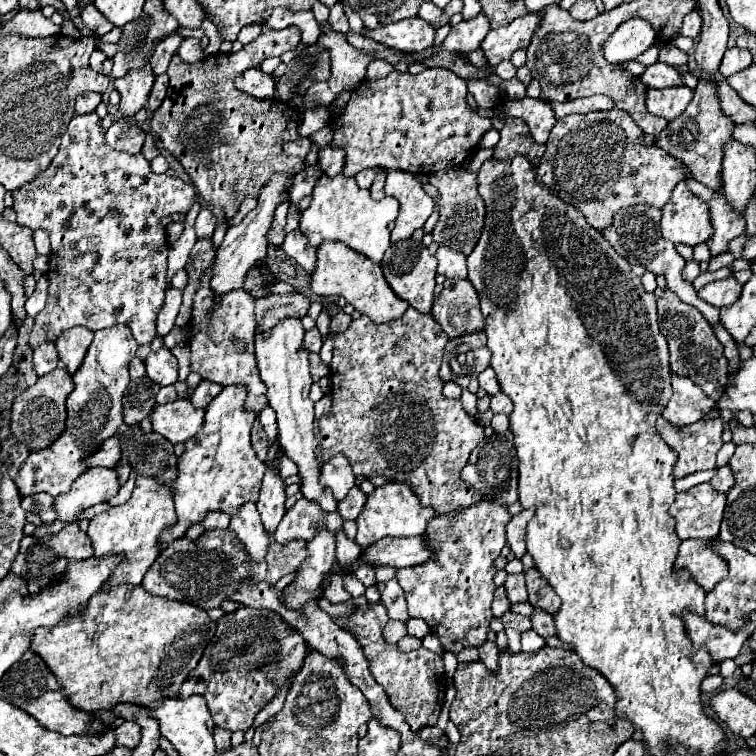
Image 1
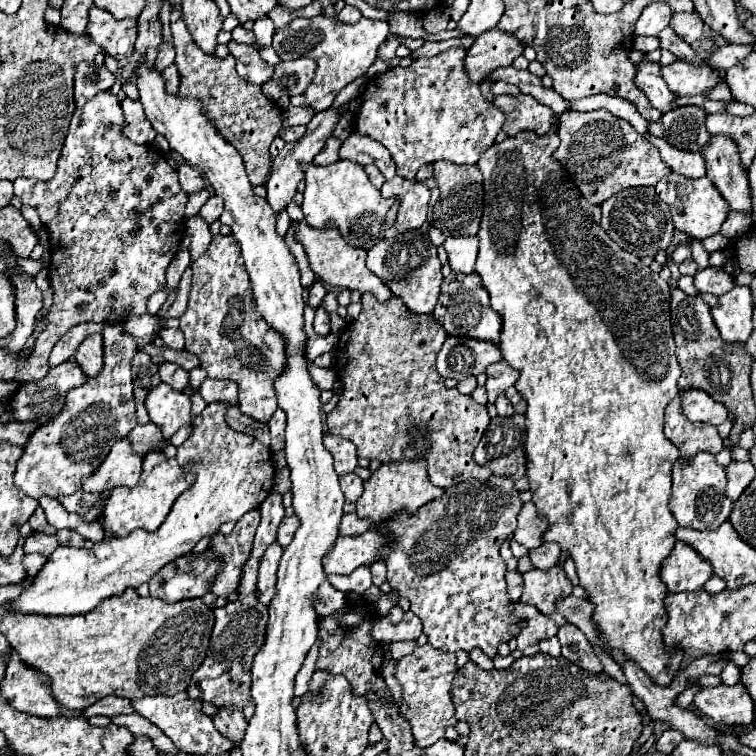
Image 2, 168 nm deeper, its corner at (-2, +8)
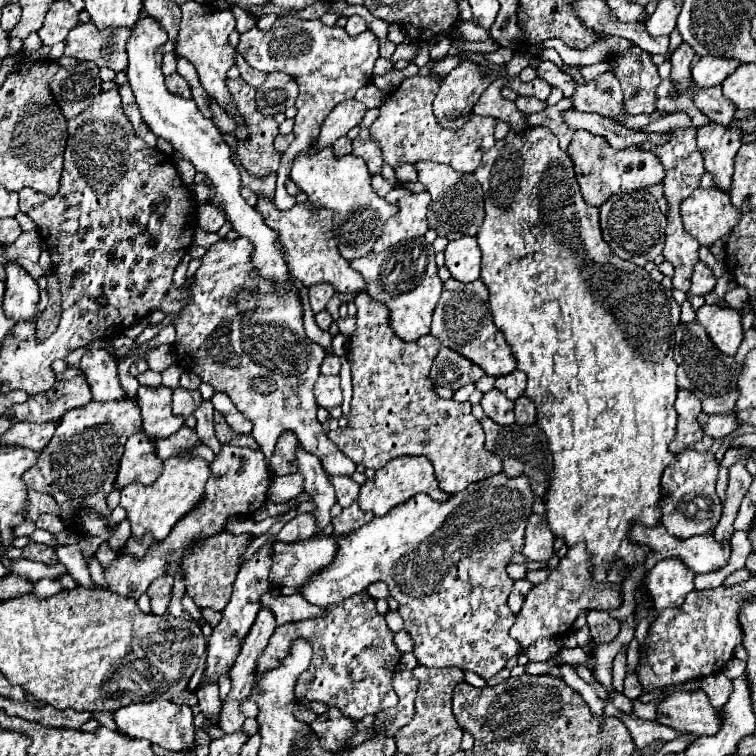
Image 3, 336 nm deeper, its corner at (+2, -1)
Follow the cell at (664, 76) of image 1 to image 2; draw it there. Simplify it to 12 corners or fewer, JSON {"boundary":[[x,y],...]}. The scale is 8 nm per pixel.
{"boundary":[[675,61],[661,67],[677,95],[707,95],[721,75],[707,65]]}

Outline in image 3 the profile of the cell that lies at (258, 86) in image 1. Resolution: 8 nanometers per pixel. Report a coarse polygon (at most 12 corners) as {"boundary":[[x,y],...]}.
{"boundary":[[241,54],[235,66],[249,86],[259,88],[267,74],[251,68]]}

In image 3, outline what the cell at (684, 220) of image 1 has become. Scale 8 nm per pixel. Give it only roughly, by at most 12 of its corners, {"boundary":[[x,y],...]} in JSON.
{"boundary":[[697,188],[681,202],[685,232],[711,246],[739,212],[727,192]]}

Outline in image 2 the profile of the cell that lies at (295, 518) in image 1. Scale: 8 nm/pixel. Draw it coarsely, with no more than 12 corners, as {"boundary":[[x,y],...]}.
{"boundary":[[285,517],[279,525],[277,543],[281,547],[293,541],[299,519]]}

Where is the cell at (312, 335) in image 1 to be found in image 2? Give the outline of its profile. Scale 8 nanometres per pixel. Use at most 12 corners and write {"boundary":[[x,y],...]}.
{"boundary":[[317,307],[313,327],[319,335],[329,335],[329,313]]}

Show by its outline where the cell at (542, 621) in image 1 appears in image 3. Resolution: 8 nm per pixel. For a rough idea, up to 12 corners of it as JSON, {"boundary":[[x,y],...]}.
{"boundary":[[611,690],[613,706],[621,712],[631,712],[631,700],[625,694]]}

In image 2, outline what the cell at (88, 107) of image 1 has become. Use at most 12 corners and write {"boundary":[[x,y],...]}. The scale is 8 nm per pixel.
{"boundary":[[95,63],[75,67],[75,105],[111,89],[115,75]]}

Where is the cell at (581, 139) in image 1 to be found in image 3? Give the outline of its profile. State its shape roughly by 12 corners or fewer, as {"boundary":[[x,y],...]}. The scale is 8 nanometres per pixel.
{"boundary":[[575,130],[567,154],[583,200],[657,186],[665,168],[639,146],[615,150]]}

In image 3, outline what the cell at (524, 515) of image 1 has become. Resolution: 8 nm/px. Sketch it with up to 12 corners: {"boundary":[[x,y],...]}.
{"boundary":[[531,514],[521,554],[527,560],[553,556],[545,516]]}

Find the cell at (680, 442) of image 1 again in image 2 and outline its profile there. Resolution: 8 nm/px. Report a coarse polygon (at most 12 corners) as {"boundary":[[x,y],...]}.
{"boundary":[[681,395],[665,411],[665,435],[683,459],[719,453],[717,427],[693,423],[681,411]]}

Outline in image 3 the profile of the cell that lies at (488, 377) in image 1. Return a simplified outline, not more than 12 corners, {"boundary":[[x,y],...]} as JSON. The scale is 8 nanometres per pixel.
{"boundary":[[513,370],[495,378],[495,388],[509,400],[525,390],[525,374]]}

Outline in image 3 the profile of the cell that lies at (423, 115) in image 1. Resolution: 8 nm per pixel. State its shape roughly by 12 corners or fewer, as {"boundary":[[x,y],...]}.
{"boundary":[[409,76],[369,126],[391,168],[425,160],[475,172],[497,118],[443,128],[443,76]]}

